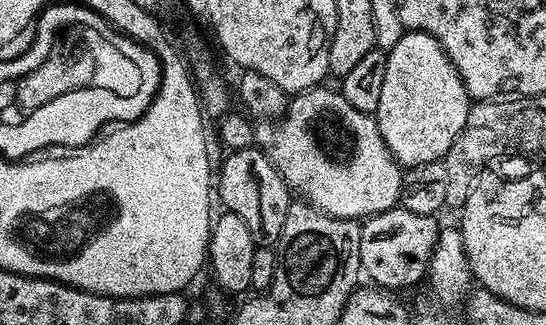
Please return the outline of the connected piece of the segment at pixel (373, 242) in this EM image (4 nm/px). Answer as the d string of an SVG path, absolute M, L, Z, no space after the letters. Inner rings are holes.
M399 204L364 219L359 236L359 260L364 277L369 277L374 287L385 292L398 292L416 282L424 283L437 243L437 221L432 214L419 216L419 212L407 212Z

